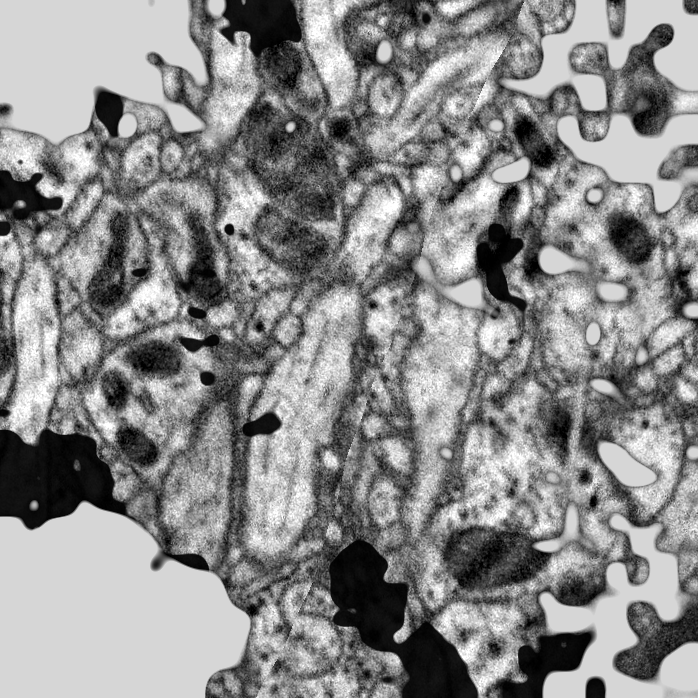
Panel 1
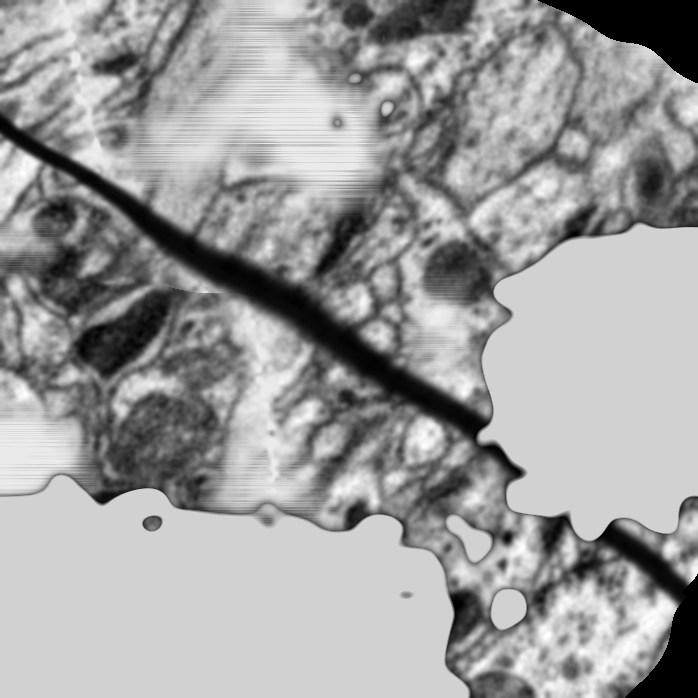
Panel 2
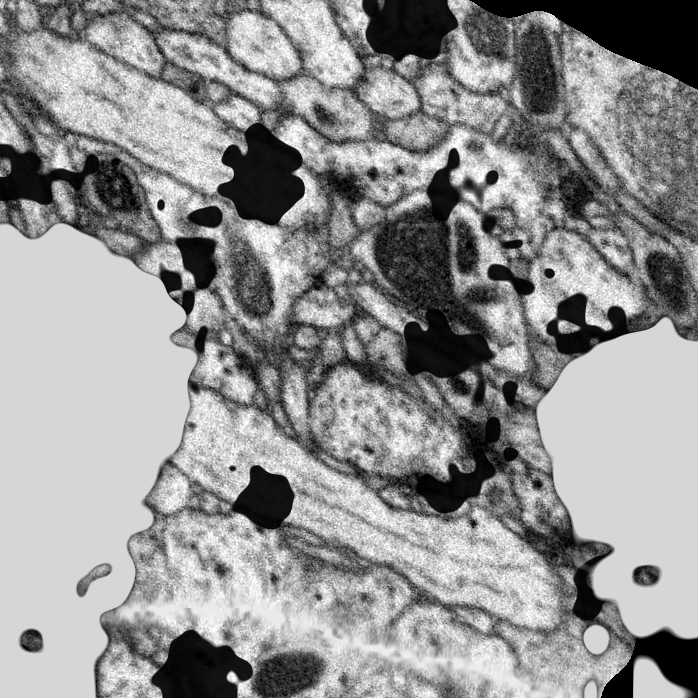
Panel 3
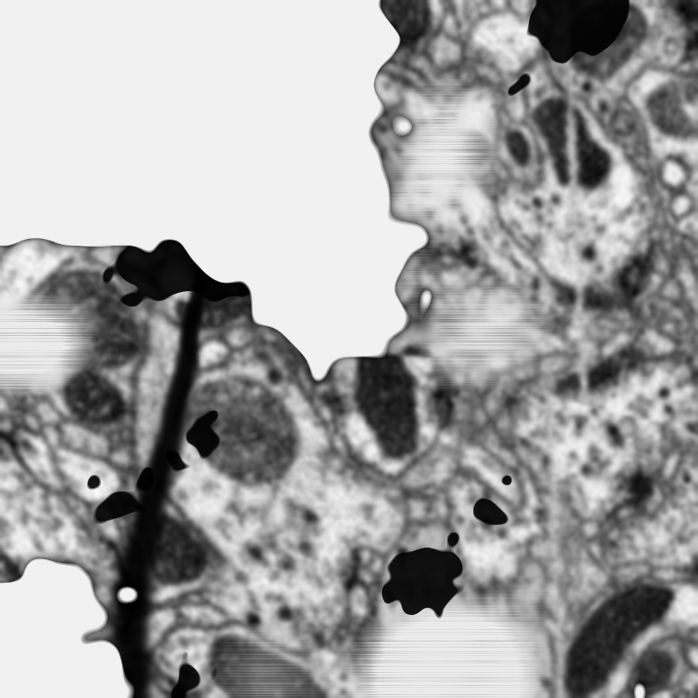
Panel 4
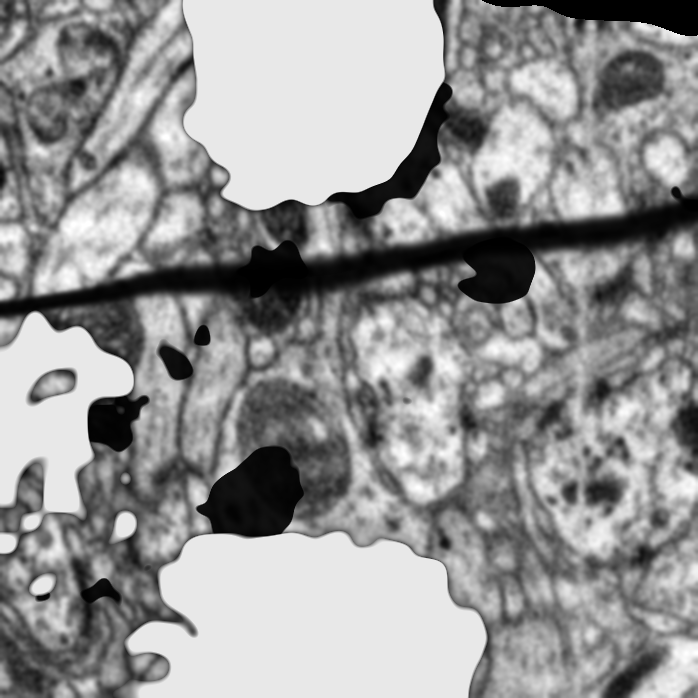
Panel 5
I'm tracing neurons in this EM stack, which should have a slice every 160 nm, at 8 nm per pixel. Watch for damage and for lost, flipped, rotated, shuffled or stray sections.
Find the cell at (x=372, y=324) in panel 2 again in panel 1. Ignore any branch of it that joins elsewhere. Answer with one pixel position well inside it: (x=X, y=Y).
(x=394, y=453)

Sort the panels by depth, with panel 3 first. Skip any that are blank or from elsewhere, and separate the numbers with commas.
3, 1, 2, 4, 5

